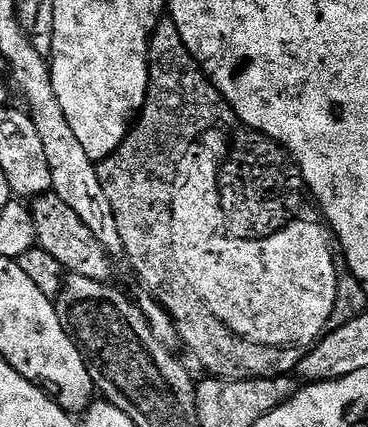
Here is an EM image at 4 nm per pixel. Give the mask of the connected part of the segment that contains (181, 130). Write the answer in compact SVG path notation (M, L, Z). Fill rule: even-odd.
M161 18L156 24L152 37L148 39L148 93L144 99L144 107L128 130L128 135L107 158L99 161L96 173L102 182L102 190L106 190L106 198L110 198L110 206L114 206L114 219L118 221L118 234L122 234L124 256L136 276L145 284L147 291L156 303L162 305L171 314L180 335L180 344L192 351L192 356L205 368L209 377L218 380L261 380L262 378L278 378L295 373L300 366L302 355L299 347L279 348L278 346L262 346L242 338L234 330L230 330L222 321L215 318L201 295L189 279L182 264L174 257L172 244L172 188L176 185L172 176L172 168L176 168L176 160L180 160L180 152L188 148L188 140L199 136L201 129L208 129L219 116L226 112L223 96L212 85L211 80L200 71L200 63L188 53L182 42L182 34L178 34L178 26L170 18Z

